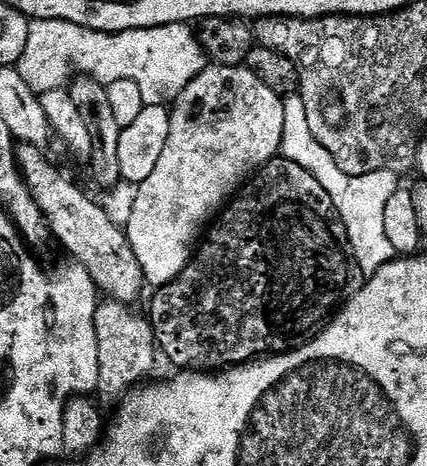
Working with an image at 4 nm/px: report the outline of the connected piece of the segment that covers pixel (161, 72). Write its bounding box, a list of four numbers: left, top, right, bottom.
[16,19,208,106]

